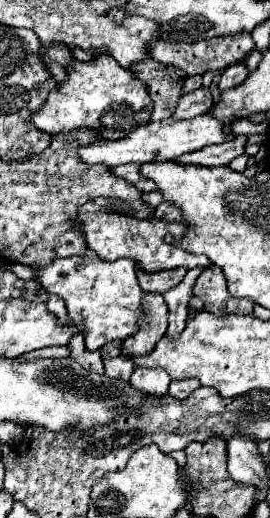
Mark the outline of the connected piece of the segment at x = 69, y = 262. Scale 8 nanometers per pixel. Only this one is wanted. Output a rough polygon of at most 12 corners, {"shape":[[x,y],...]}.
{"shape":[[95,252],[35,268],[99,350],[139,330],[145,292],[129,258]]}

